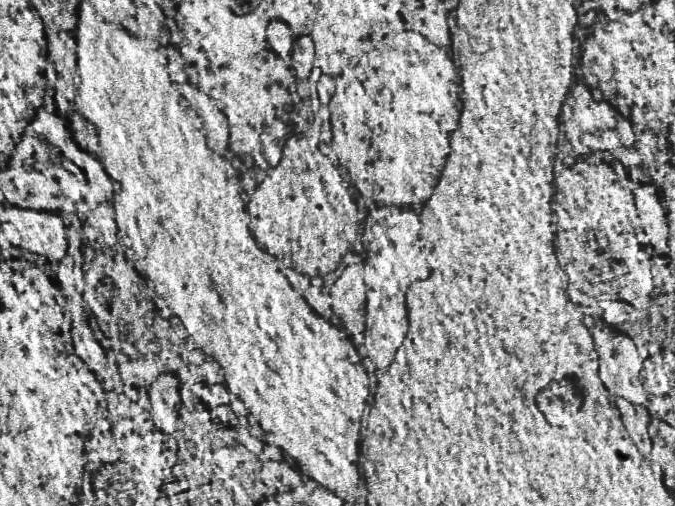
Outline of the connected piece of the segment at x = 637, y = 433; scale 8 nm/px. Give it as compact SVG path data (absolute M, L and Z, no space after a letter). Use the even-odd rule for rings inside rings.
M643 407L639 409L632 416L625 418L625 426L627 426L627 432L631 434L631 440L635 442L635 446L639 446L639 450L643 454L649 454L653 444L651 444L651 438L647 434L647 426L649 424L649 416L647 410Z

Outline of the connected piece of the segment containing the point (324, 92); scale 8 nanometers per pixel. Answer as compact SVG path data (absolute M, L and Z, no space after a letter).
M321 76L319 78L319 82L317 82L317 94L319 94L319 100L323 102L323 104L327 104L329 102L329 98L331 98L331 94L333 94L333 90L335 90L335 80L331 78L331 76Z

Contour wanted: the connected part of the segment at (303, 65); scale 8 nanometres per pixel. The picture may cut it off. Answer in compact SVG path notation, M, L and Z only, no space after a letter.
M299 36L291 50L293 58L293 70L299 78L307 78L313 64L315 64L315 52L313 52L313 40L309 36Z

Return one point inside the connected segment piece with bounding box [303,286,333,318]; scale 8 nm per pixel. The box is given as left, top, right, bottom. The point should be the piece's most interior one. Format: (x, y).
(319, 299)

